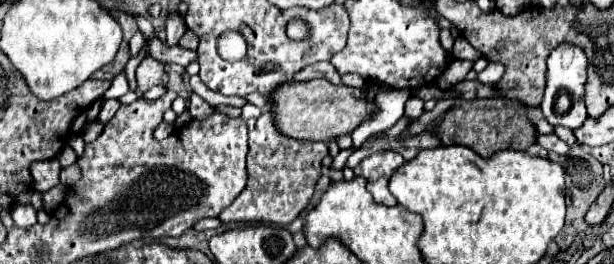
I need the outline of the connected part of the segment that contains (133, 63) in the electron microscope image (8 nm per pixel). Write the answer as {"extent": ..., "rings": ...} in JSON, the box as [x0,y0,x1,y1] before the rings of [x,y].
{"extent":[124,45,148,92],"rings":[[[144,45],[141,52],[139,52],[139,54],[136,57],[130,57],[129,61],[125,66],[124,71],[126,73],[126,77],[129,83],[129,89],[133,92],[137,90],[135,72],[137,66],[141,63],[141,61],[143,60],[143,58],[145,58],[145,56],[148,56],[148,52],[147,52],[147,46]]]}

